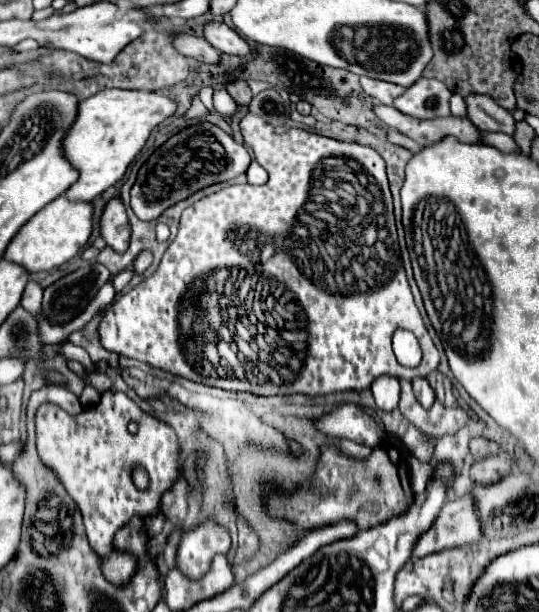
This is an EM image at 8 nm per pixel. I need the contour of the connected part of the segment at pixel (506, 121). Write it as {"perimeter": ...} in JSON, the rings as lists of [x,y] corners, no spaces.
{"perimeter":[[[470,95],[466,97],[468,103],[468,119],[480,131],[500,131],[506,135],[514,135],[516,121],[512,113],[496,105],[488,95]]]}

